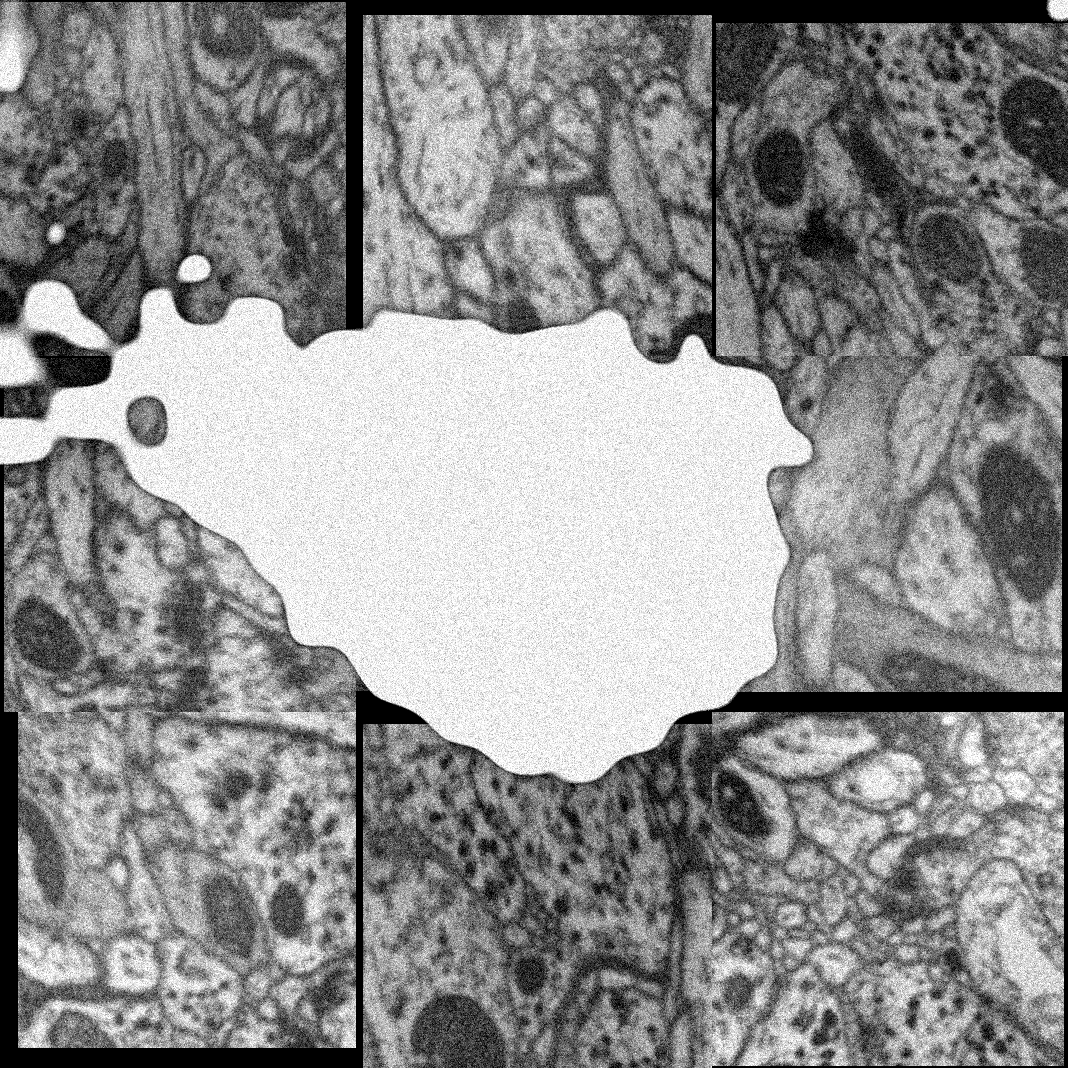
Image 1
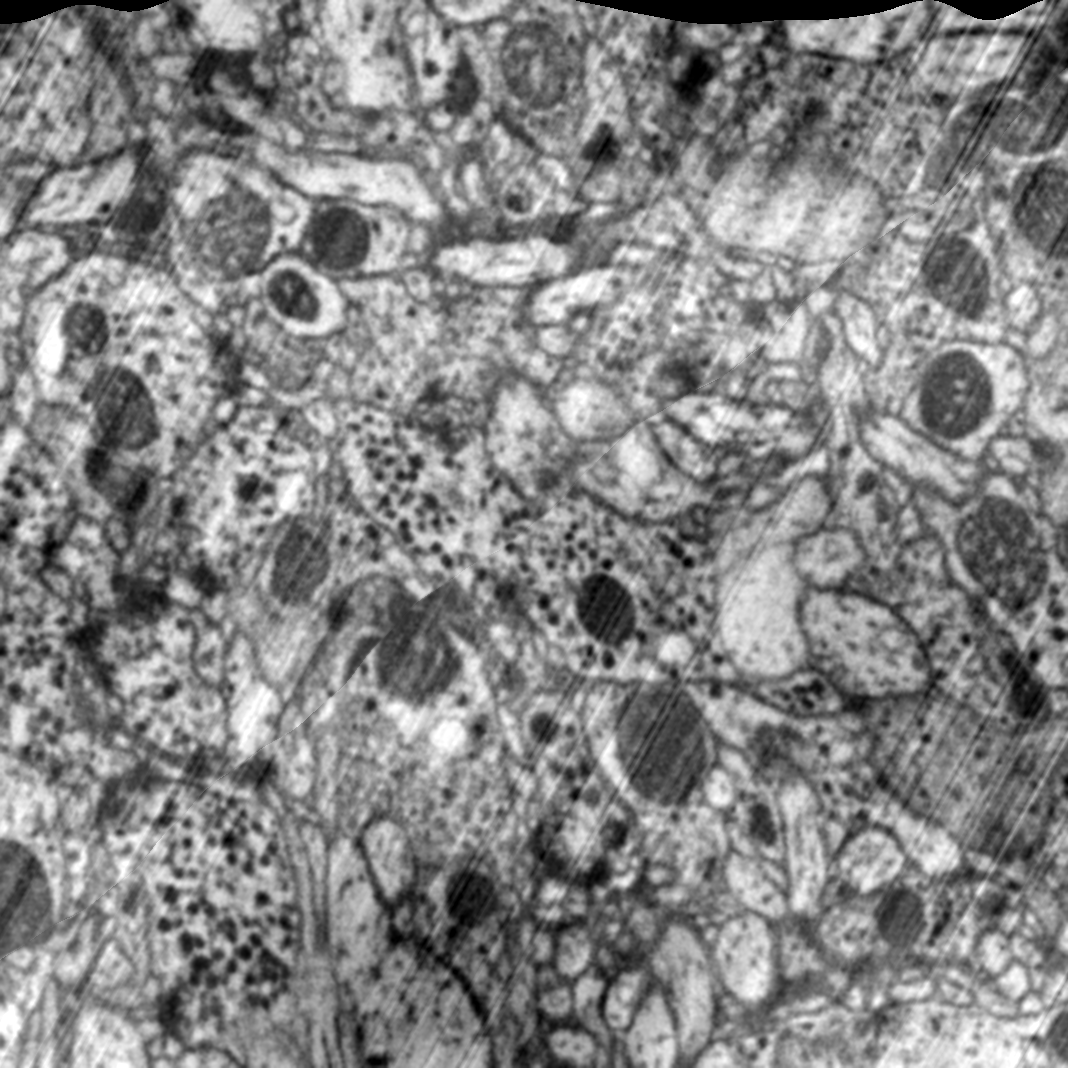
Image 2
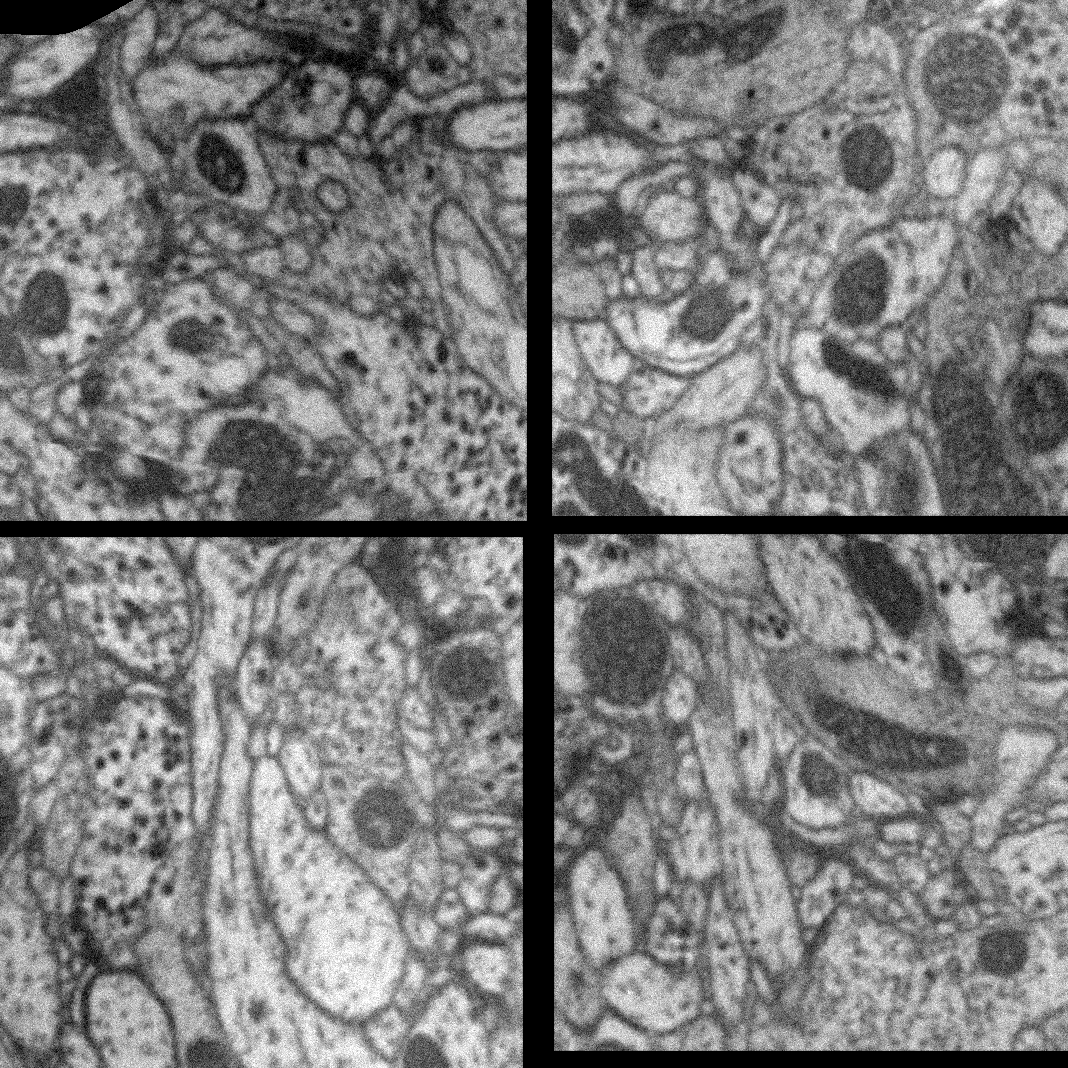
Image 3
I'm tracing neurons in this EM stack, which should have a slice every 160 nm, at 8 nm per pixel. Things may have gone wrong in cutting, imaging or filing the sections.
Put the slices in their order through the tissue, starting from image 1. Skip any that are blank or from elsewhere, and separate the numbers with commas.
1, 3, 2

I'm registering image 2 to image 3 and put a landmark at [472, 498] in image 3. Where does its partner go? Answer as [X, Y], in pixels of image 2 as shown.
[512, 554]

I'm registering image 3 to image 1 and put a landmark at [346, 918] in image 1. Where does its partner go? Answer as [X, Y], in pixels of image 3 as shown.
[103, 310]

